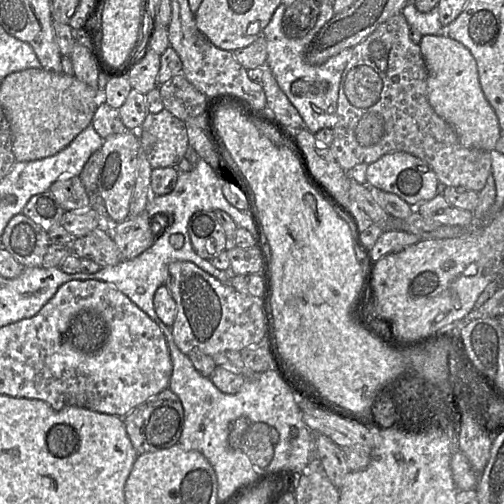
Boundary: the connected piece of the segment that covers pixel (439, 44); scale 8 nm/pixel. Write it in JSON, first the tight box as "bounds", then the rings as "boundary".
{"bounds":[419,35,502,151],"boundary":[[[425,35],[419,45],[427,67],[428,99],[434,111],[454,129],[464,147],[493,151],[502,130],[482,90],[471,51],[448,35]]]}

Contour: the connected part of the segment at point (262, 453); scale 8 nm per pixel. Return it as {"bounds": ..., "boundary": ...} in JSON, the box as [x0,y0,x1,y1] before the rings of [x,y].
{"bounds":[240,423,274,469],"boundary":[[[250,423],[240,443],[240,450],[254,466],[261,469],[267,469],[274,456],[274,445],[269,432],[270,426],[266,423]]]}

